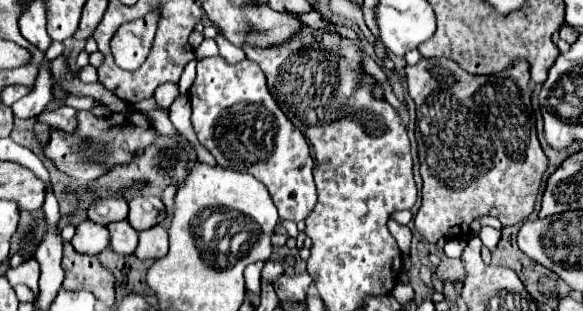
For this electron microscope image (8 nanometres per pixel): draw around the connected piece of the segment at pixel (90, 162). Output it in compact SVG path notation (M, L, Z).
M79 111L77 121L79 121L79 129L73 135L67 135L59 129L51 131L51 139L45 147L45 155L57 165L59 171L67 173L77 183L83 185L93 183L99 175L105 175L115 165L131 161L137 151L145 149L155 139L155 129L141 113L117 113L109 119L97 119L89 111Z

